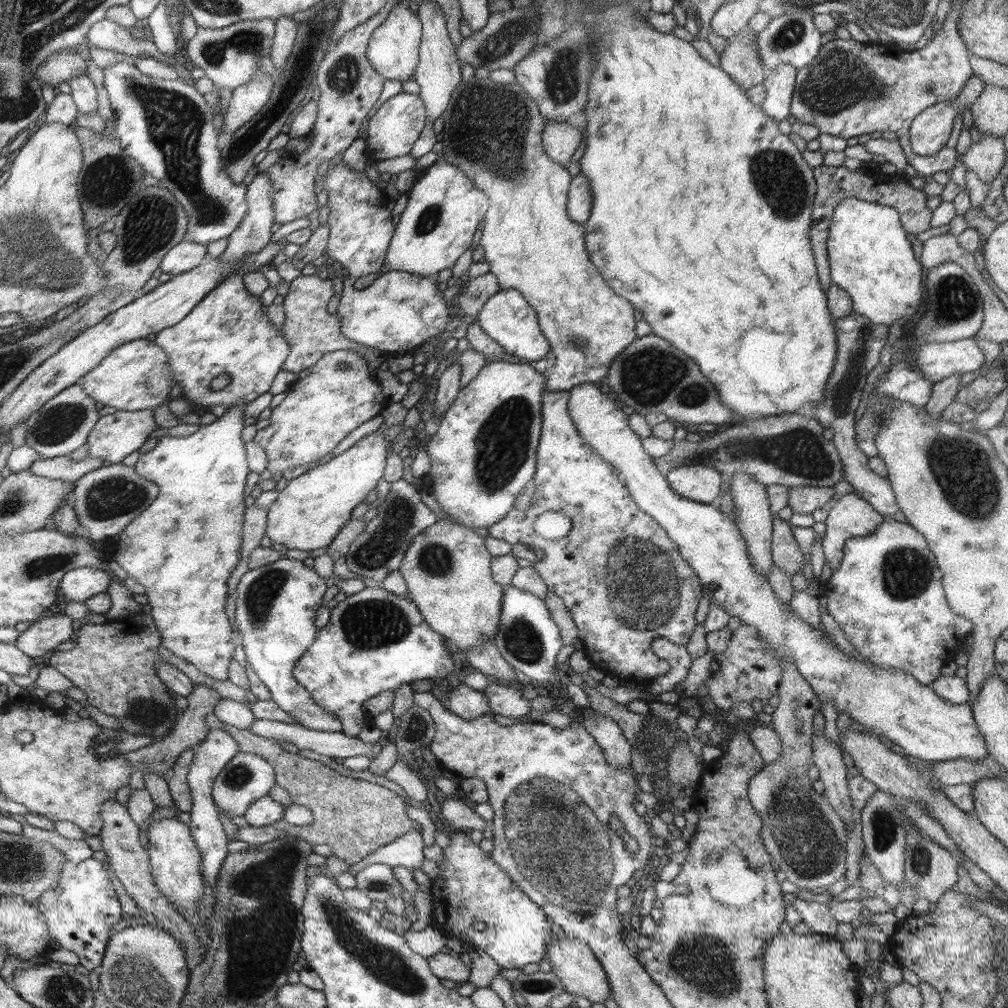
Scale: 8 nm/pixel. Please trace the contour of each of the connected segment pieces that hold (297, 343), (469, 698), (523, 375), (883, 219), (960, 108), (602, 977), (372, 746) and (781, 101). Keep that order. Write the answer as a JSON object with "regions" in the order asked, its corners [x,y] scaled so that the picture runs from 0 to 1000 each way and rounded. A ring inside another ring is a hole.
{"regions":[[[[315,271],[311,273],[298,273],[287,281],[288,289],[282,297],[281,305],[284,315],[281,324],[281,331],[288,339],[289,350],[281,362],[281,367],[296,371],[304,365],[310,365],[318,357],[322,351],[333,349],[334,347],[352,347],[363,345],[356,339],[351,339],[343,333],[327,333],[329,329],[323,327],[323,317],[327,315],[325,312],[325,300],[331,294],[331,278],[319,277]]],[[[461,679],[454,680],[445,690],[445,704],[459,713],[472,714],[488,706],[485,694],[478,686],[473,686]]],[[[487,358],[478,364],[477,368],[461,383],[453,393],[451,400],[446,404],[443,411],[438,413],[436,428],[425,439],[424,449],[428,454],[429,463],[421,474],[421,484],[424,489],[431,492],[433,500],[437,502],[437,506],[440,512],[445,511],[451,515],[450,520],[456,520],[462,524],[484,524],[490,520],[494,520],[500,514],[511,506],[513,494],[517,488],[528,481],[529,474],[533,470],[533,446],[537,438],[537,431],[539,426],[540,415],[538,406],[540,405],[540,381],[542,377],[536,368],[533,368],[527,361],[507,360],[504,358]]],[[[840,196],[830,204],[826,212],[826,220],[822,227],[820,248],[824,260],[826,282],[839,288],[846,298],[846,306],[851,312],[858,313],[867,321],[877,321],[881,324],[886,319],[901,322],[908,317],[907,313],[918,302],[917,297],[917,268],[914,260],[909,258],[900,228],[893,222],[894,213],[887,205],[859,200],[850,196]]],[[[970,75],[962,79],[962,85],[943,102],[931,102],[915,110],[905,121],[902,129],[905,149],[915,156],[931,154],[938,150],[941,137],[945,135],[950,115],[964,108],[977,89],[977,81]]],[[[560,926],[558,932],[551,934],[548,930],[543,938],[543,946],[548,958],[549,966],[554,968],[561,982],[569,988],[575,988],[588,995],[598,995],[602,990],[607,990],[607,981],[603,967],[596,958],[596,953],[591,950],[587,941],[572,931],[564,931]]],[[[254,713],[248,719],[247,723],[254,728],[254,730],[271,734],[274,737],[286,736],[286,738],[292,738],[292,740],[295,740],[299,744],[310,744],[310,746],[321,748],[321,750],[327,750],[327,752],[331,753],[342,753],[361,749],[371,752],[380,741],[380,735],[365,738],[355,731],[343,730],[340,725],[308,724],[294,717],[283,717],[266,713]]],[[[775,63],[761,72],[757,81],[760,97],[755,103],[760,115],[770,121],[782,117],[786,112],[788,89],[791,88],[791,69],[783,63]]]]}

